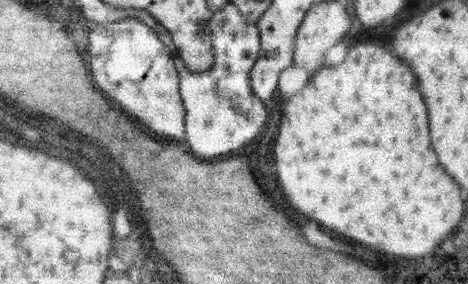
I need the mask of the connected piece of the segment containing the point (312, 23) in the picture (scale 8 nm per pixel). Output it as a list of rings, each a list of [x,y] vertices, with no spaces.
[[[322,1],[312,4],[306,11],[306,16],[302,19],[298,32],[296,33],[296,46],[294,49],[293,63],[306,66],[312,72],[324,64],[324,58],[332,46],[344,41],[345,34],[352,29],[352,20],[346,11],[345,6],[341,6],[338,1]]]

